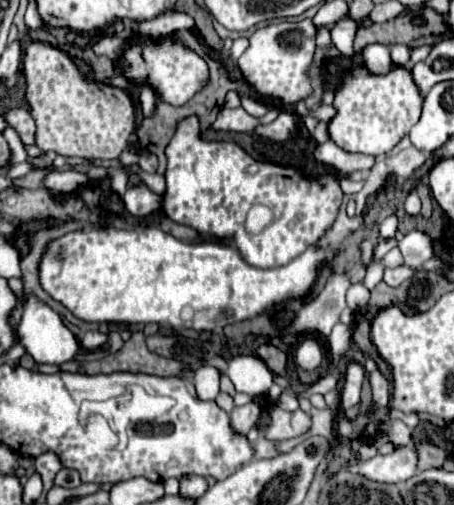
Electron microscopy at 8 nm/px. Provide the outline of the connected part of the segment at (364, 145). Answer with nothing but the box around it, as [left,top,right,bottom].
[329,67,423,155]

